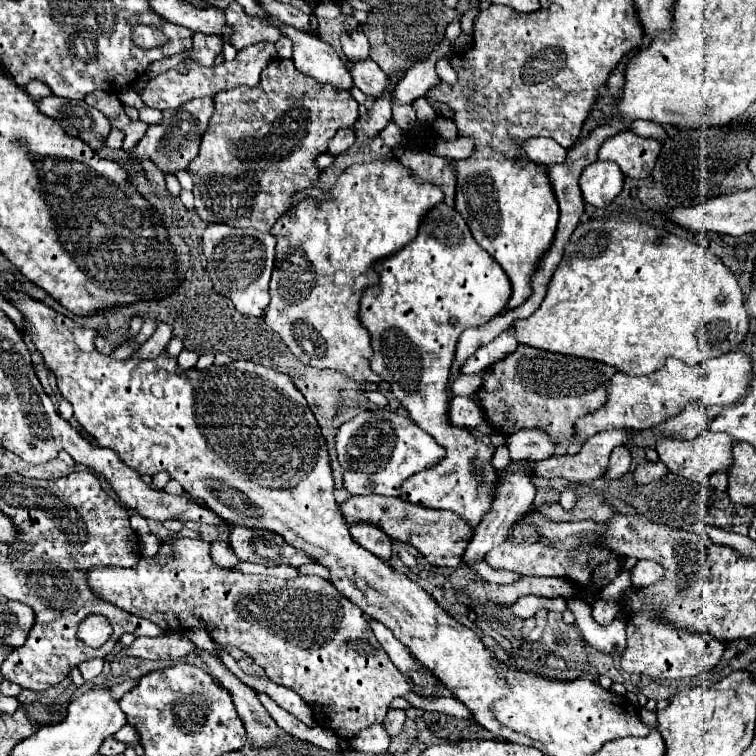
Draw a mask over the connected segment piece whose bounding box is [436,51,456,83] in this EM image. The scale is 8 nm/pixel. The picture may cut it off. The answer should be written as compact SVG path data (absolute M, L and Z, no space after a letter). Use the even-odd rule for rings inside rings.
M450 51L444 59L438 61L438 65L436 65L436 73L438 73L438 77L440 77L442 81L446 81L446 83L454 83L454 81L456 81L456 71L454 71L452 67L448 67L448 65L450 65L450 63L448 63L448 57L452 57L452 51Z

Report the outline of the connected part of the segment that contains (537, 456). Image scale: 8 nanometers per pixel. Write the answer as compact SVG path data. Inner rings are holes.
M522 429L508 437L508 451L512 461L540 461L554 455L556 443L538 429Z

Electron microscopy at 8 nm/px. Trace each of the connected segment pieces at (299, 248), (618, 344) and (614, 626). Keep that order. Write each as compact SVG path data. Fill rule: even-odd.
M396 159L348 167L338 177L336 187L332 187L332 195L332 201L324 199L320 203L310 197L302 199L296 209L288 211L288 215L280 217L272 227L270 233L276 239L276 263L270 281L272 299L264 311L264 321L280 335L290 353L306 365L316 369L336 369L348 379L380 385L382 379L370 369L370 359L374 355L370 333L358 317L362 291L378 279L374 263L408 245L408 241L416 237L422 215L440 203L444 195L436 185L414 179L412 171Z
M626 215L590 219L578 225L550 279L542 305L528 319L514 323L518 343L608 363L630 375L648 375L660 369L668 357L676 357L686 365L702 363L728 353L746 333L748 313L744 309L742 289L714 253ZM700 327L706 327L704 337L700 337Z
M570 599L568 601L570 611L576 615L576 625L588 645L602 653L612 651L624 651L626 649L626 627L624 627L624 615L618 615L610 625L598 625L592 619L590 605L584 599Z

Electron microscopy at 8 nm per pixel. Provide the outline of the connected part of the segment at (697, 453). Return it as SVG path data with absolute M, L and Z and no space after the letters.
M710 429L704 431L704 435L696 437L694 441L680 441L680 439L670 439L670 437L662 437L658 439L658 455L660 461L668 467L668 471L672 471L674 475L692 479L696 483L708 483L708 477L714 473L728 473L728 469L734 465L734 457L732 457L732 445L734 441L730 439L730 435L722 435L722 433L712 433Z

